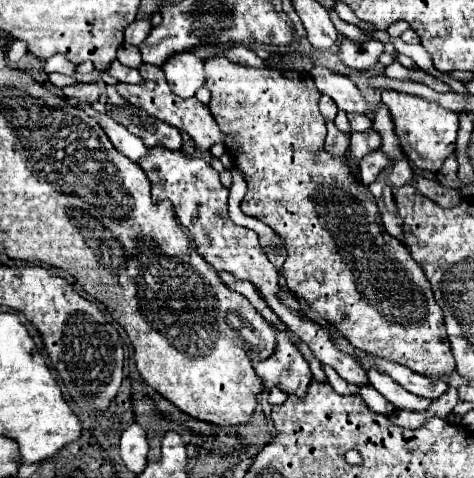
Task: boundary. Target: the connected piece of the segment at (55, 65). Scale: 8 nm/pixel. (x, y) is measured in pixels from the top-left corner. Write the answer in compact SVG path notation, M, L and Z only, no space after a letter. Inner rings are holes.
M56 54L56 56L52 56L44 62L44 72L46 74L60 72L64 76L74 76L76 74L76 64L72 64L64 54Z

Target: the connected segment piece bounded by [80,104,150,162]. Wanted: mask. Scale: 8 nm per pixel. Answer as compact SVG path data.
M80 106L80 108L84 108L84 112L88 114L88 116L92 116L100 126L102 126L102 130L106 132L106 136L110 138L110 142L114 144L114 148L118 150L118 152L122 152L126 158L130 158L132 162L138 162L138 160L142 160L144 156L148 156L148 148L146 148L146 144L140 140L140 136L134 136L128 128L124 128L122 124L118 124L110 114L106 114L106 112L98 112L98 110L94 110L92 106Z

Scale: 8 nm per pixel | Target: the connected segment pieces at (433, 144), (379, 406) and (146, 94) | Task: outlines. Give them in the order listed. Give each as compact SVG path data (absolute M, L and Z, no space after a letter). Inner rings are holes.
M392 90L382 92L382 104L386 104L390 110L394 132L400 138L400 146L404 154L416 164L416 168L438 172L444 160L454 154L456 134L458 134L458 114L448 112L446 108L440 108L440 104L428 102L424 98L400 94Z
M372 386L360 388L360 396L362 396L364 404L368 404L368 408L372 408L372 412L380 412L380 414L392 412L392 404L388 404L388 400L384 400L384 396L380 396L380 392L376 392Z
M144 64L144 66L140 68L140 72L142 72L146 84L144 84L144 86L118 84L116 90L118 90L120 96L124 96L130 104L142 108L142 110L148 112L150 116L156 116L158 120L168 122L168 124L174 126L174 128L188 132L190 138L192 138L194 144L196 144L196 150L200 150L200 152L210 150L214 144L222 144L222 146L226 148L226 136L224 136L224 132L220 132L220 126L216 124L216 120L214 120L214 116L212 116L212 112L210 112L208 106L204 106L204 104L202 104L200 100L196 100L196 98L180 98L180 96L176 96L176 94L170 90L170 86L168 86L168 80L166 80L162 68Z

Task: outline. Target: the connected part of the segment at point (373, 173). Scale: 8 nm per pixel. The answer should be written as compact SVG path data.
M376 150L376 152L370 152L368 156L364 156L362 160L360 160L360 180L368 186L368 184L372 184L376 178L378 178L378 174L384 170L384 168L388 168L392 164L392 160L382 152L382 150Z

